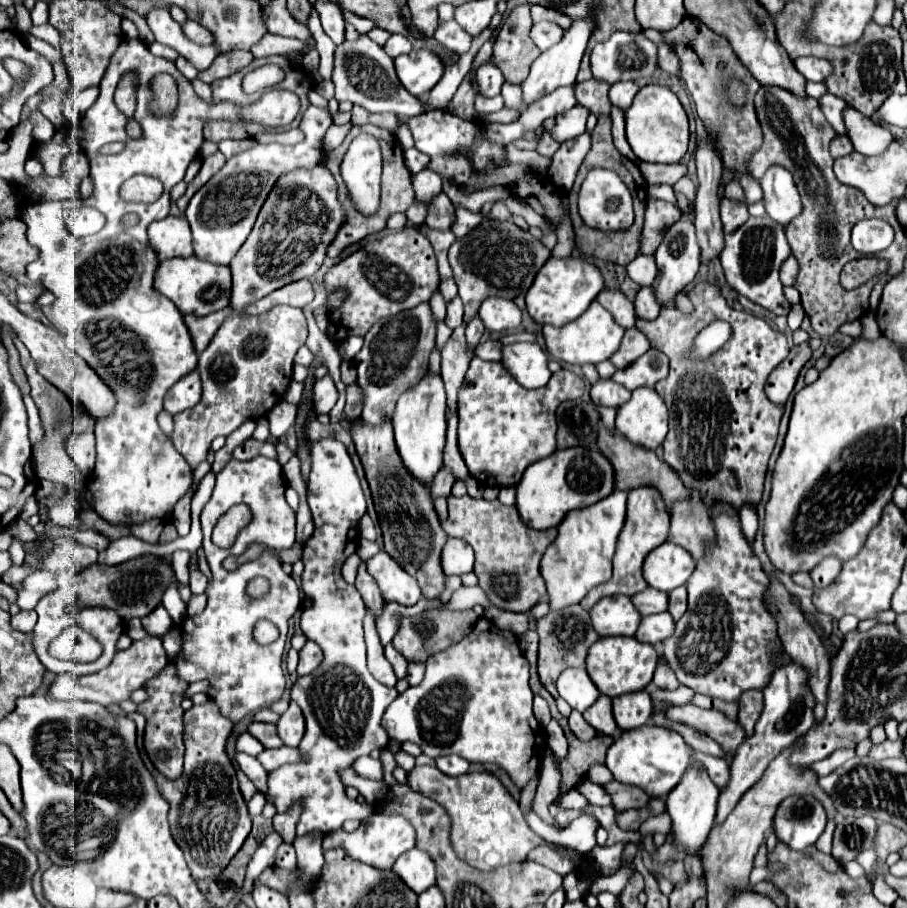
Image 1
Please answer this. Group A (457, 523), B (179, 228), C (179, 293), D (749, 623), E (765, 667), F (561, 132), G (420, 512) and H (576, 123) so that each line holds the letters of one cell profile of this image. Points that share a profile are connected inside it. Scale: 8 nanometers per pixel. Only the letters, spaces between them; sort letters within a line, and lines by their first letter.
A
B
C
D E
F H
G

